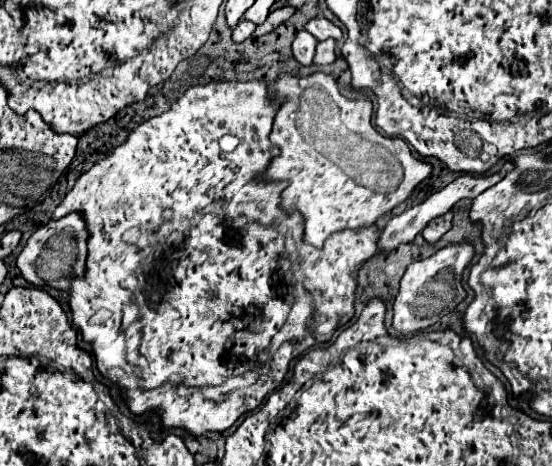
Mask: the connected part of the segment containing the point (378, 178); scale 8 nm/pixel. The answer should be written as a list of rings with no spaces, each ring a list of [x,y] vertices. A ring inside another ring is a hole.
[[[279,72],[267,88],[273,98],[279,96],[285,98],[285,102],[275,114],[271,132],[271,140],[279,146],[280,155],[267,167],[266,179],[290,181],[287,204],[280,205],[287,208],[287,212],[291,212],[289,208],[301,212],[305,220],[303,240],[315,248],[323,248],[329,234],[369,228],[383,214],[409,200],[433,168],[429,162],[417,160],[405,140],[379,133],[372,124],[373,104],[367,96],[355,100],[345,98],[333,76],[315,72],[309,74],[309,84],[305,84],[307,88],[303,88],[297,106],[295,98],[291,98],[299,92],[297,78],[301,76]],[[323,86],[329,86],[329,92]],[[293,112],[297,112],[297,128],[293,128]]]

